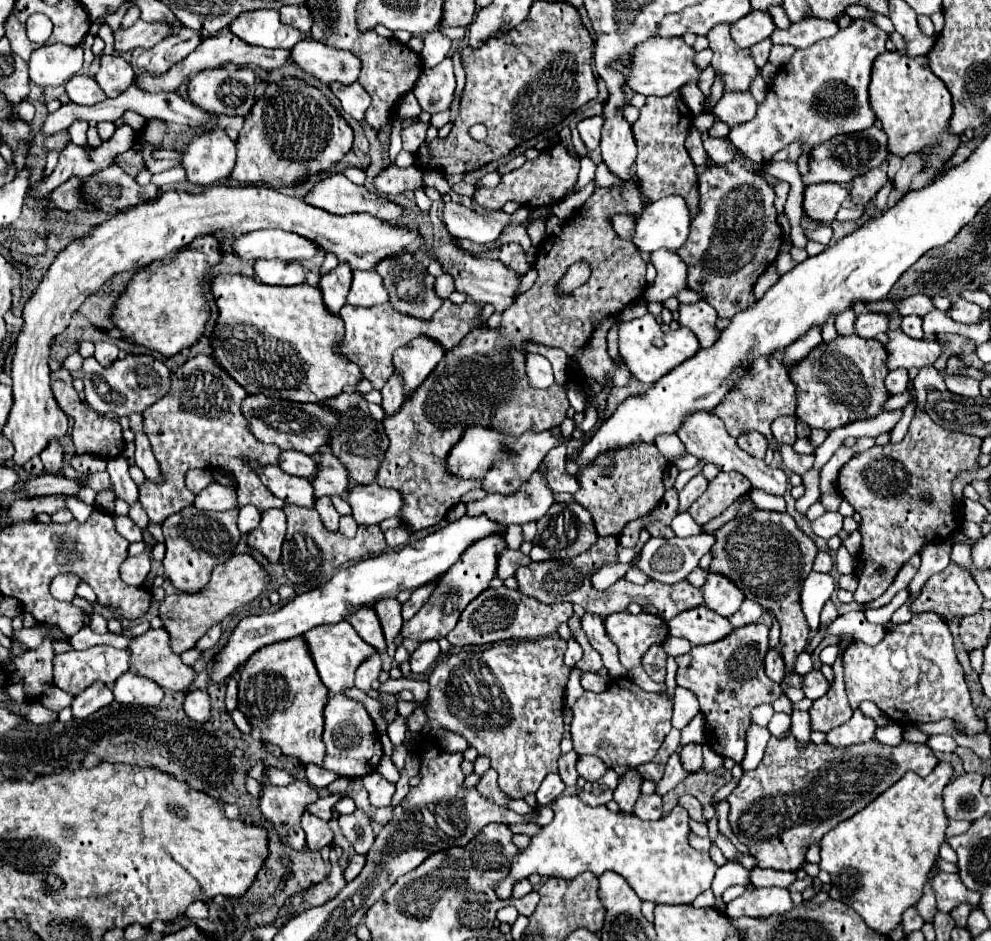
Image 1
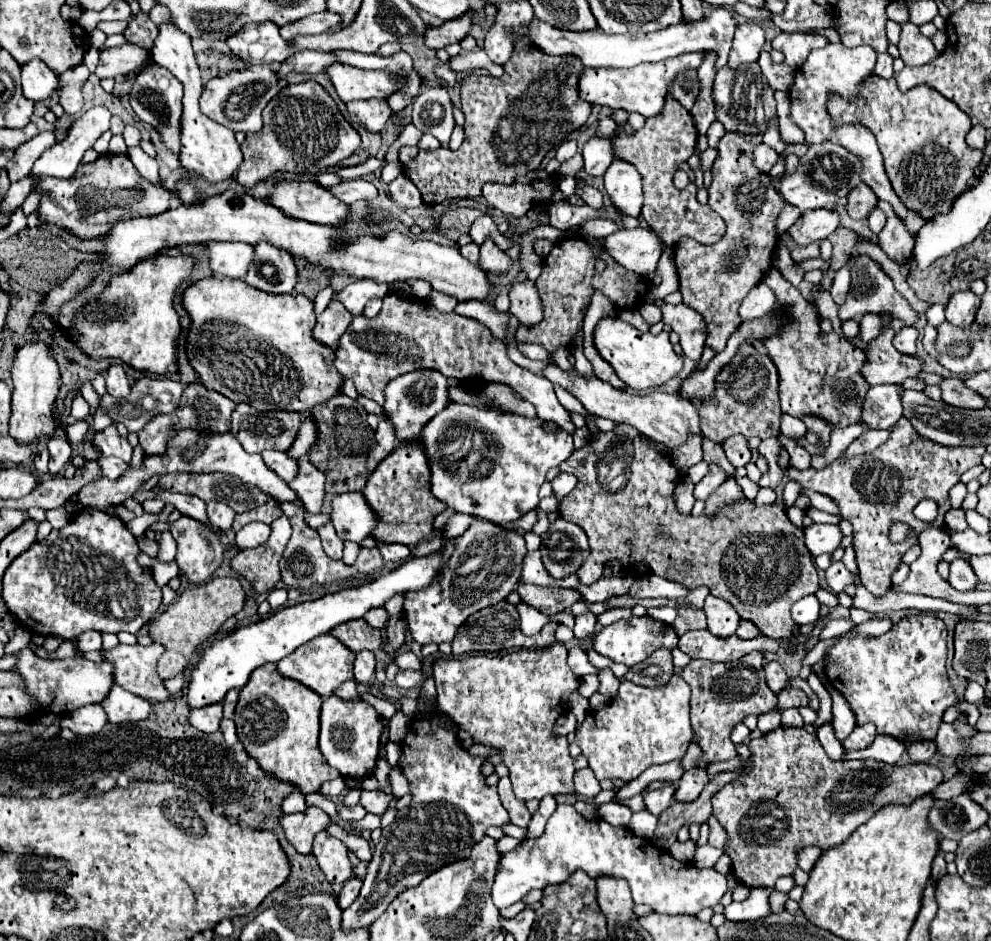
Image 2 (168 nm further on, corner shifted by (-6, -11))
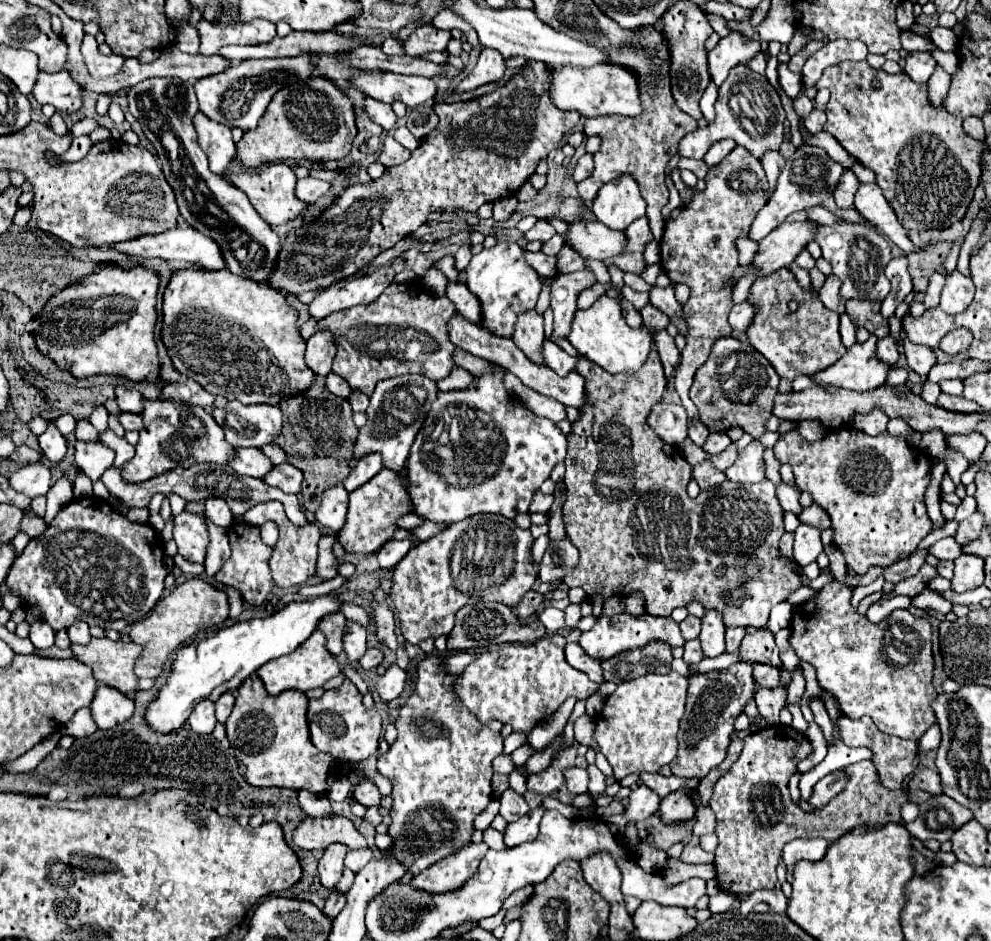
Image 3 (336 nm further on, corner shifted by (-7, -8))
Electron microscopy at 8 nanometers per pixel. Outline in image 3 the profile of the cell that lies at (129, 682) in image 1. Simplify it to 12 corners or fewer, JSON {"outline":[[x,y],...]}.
{"outline":[[98,685],[90,711],[98,729],[132,717],[134,701]]}

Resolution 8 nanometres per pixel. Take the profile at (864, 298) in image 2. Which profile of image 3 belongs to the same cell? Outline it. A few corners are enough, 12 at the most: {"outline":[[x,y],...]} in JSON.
{"outline":[[868,223],[816,229],[842,297],[882,301],[888,241]]}

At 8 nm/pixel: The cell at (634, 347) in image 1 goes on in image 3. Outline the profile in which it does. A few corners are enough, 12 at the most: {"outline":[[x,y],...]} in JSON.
{"outline":[[600,295],[576,311],[568,341],[608,373],[634,373],[652,335]]}

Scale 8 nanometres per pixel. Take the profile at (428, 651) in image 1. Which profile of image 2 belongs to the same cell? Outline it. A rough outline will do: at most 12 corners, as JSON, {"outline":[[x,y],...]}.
{"outline":[[399,670],[399,688],[415,688],[423,682],[421,670]]}

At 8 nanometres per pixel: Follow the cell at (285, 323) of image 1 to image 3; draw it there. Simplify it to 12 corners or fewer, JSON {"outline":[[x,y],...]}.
{"outline":[[174,271],[162,341],[208,393],[280,405],[316,375],[280,291]]}

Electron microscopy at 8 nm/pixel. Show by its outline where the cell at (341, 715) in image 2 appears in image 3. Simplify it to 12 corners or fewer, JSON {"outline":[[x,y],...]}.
{"outline":[[352,681],[308,701],[310,741],[338,761],[378,749],[382,719]]}

